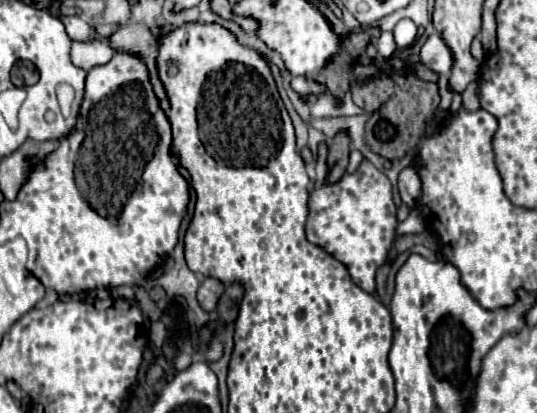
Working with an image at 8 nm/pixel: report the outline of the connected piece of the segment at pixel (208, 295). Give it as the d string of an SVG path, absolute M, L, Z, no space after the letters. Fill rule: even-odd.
M207 277L207 279L203 279L203 283L199 285L199 289L197 289L197 301L199 301L199 305L205 309L205 311L215 311L215 307L217 307L217 301L219 301L219 297L223 295L223 283L219 281L219 279L211 279L211 277Z

